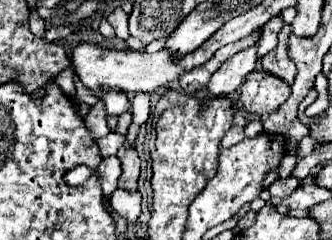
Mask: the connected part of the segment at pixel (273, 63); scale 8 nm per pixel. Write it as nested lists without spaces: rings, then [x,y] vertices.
[[[284,24],[282,30],[280,30],[280,34],[278,34],[278,46],[260,60],[264,70],[270,70],[270,72],[278,74],[286,82],[292,82],[294,76],[296,76],[296,66],[294,66],[294,62],[288,56],[290,34],[292,34],[292,26]]]

